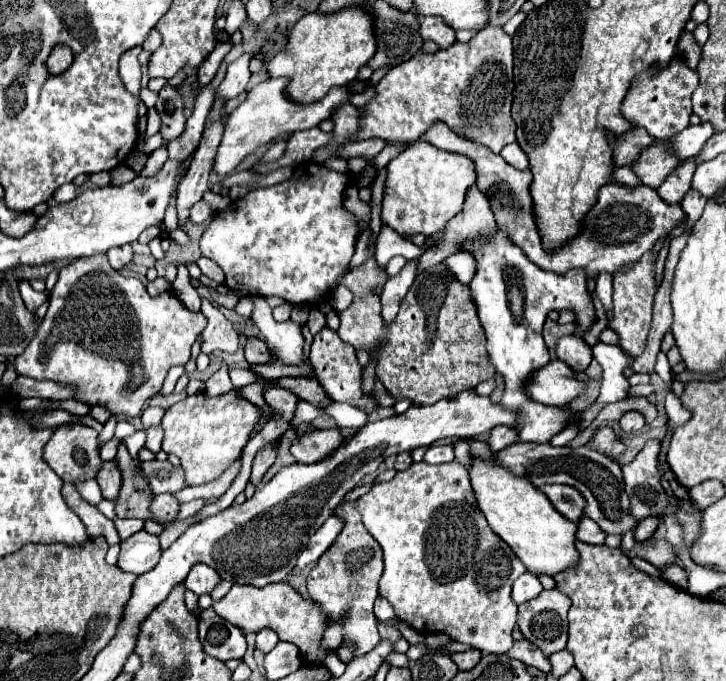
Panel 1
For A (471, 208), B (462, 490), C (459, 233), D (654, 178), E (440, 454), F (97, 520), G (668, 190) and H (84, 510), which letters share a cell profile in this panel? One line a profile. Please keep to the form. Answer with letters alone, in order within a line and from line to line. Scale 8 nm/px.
A C
B
D
E
F H
G

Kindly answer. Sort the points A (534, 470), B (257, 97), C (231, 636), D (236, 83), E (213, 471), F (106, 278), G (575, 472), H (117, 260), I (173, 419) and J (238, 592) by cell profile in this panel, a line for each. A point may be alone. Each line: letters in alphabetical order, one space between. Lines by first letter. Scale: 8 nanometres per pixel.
A G
B
C
D
E I
F
H
J

